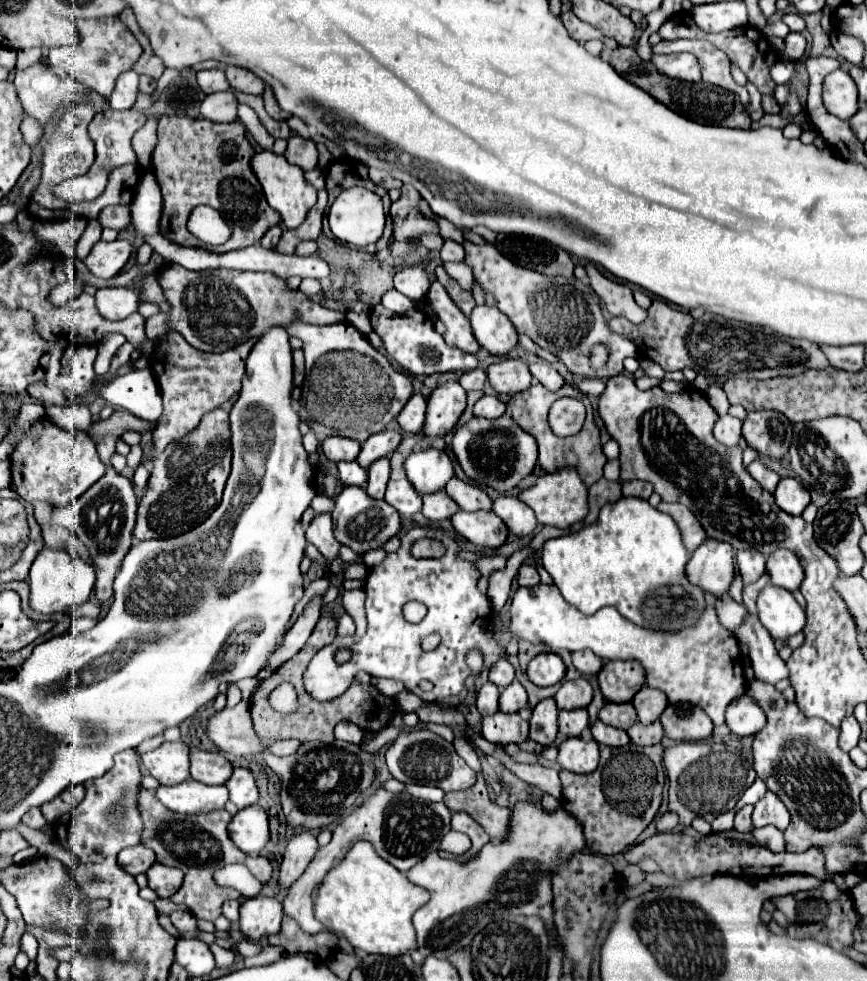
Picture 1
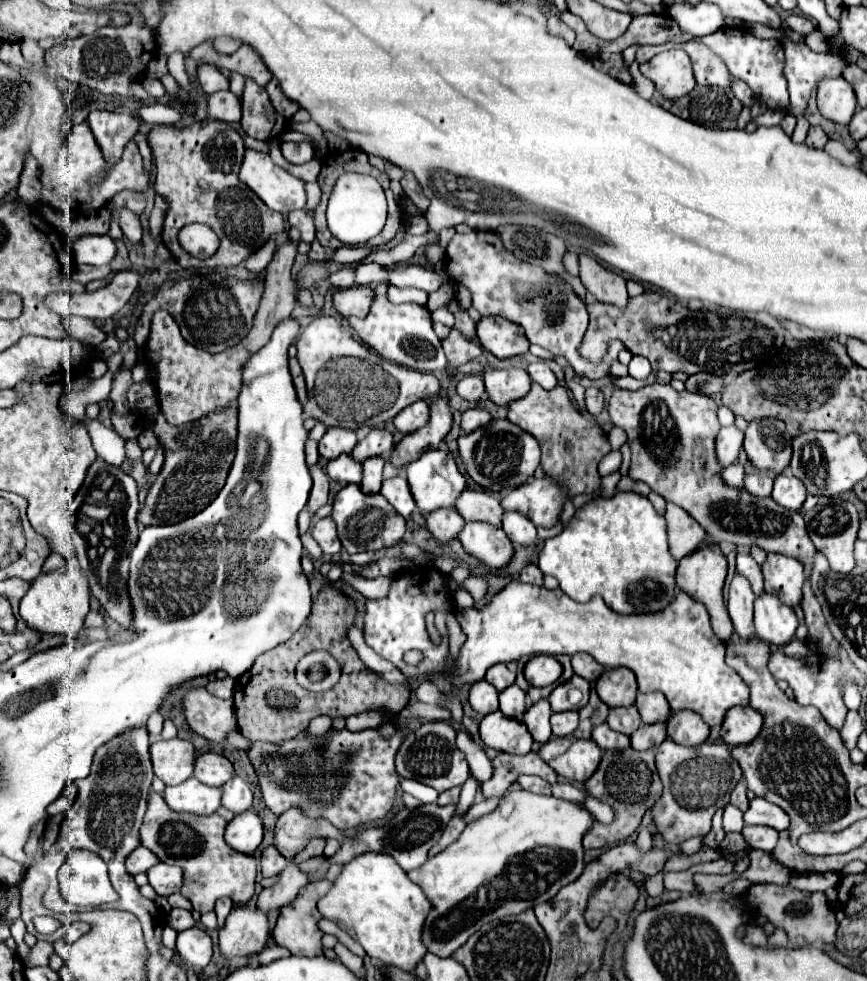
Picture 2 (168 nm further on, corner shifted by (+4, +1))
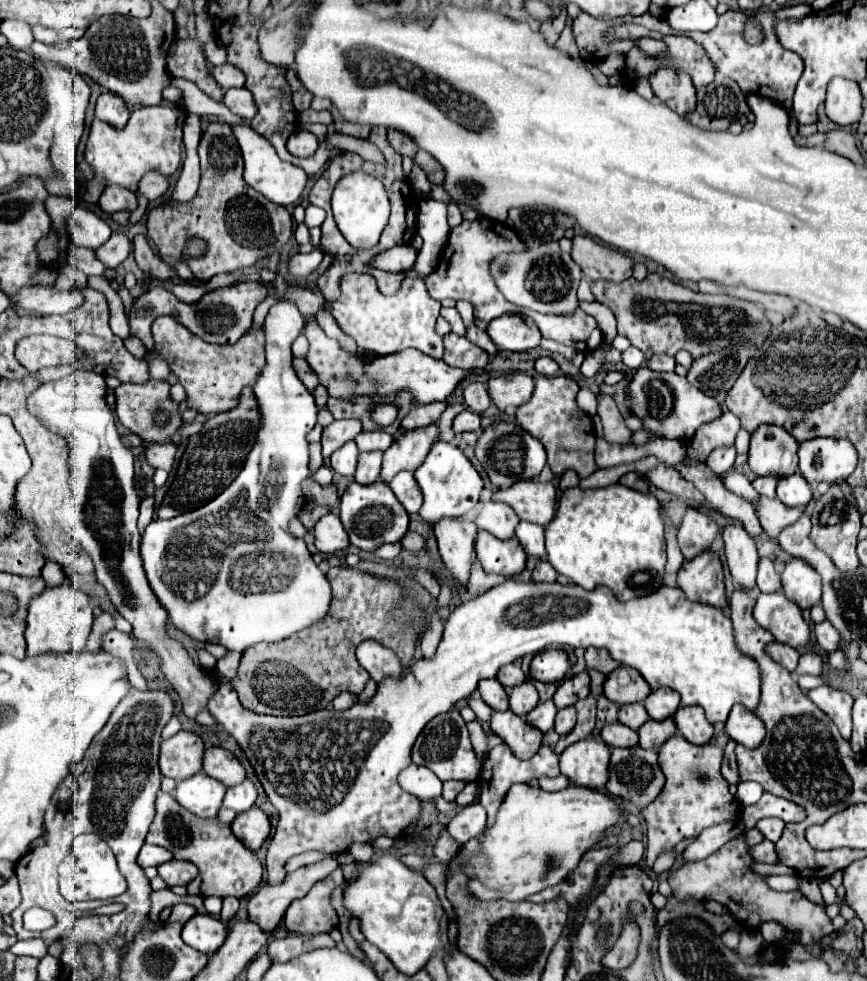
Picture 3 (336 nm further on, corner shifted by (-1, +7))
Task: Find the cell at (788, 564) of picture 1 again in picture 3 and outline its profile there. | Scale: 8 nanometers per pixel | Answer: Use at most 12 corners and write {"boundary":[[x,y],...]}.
{"boundary":[[803,559],[781,573],[785,595],[801,609],[821,599],[821,577]]}

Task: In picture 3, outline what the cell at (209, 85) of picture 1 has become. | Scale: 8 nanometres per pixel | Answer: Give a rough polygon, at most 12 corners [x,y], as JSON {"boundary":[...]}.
{"boundary":[[229,63],[213,67],[211,75],[223,89],[243,87],[243,73]]}

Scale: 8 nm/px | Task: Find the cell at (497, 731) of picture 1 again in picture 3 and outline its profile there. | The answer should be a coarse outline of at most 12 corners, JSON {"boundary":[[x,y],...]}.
{"boundary":[[493,711],[491,731],[519,759],[541,747],[543,733],[525,717]]}

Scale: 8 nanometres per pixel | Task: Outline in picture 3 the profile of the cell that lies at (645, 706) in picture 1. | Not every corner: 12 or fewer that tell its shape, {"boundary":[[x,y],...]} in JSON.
{"boundary":[[661,687],[643,705],[651,719],[663,721],[679,709],[679,693]]}

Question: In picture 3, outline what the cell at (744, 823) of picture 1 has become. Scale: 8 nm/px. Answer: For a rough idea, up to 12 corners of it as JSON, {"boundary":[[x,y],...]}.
{"boundary":[[735,741],[725,747],[723,777],[739,785],[739,765],[735,759]]}

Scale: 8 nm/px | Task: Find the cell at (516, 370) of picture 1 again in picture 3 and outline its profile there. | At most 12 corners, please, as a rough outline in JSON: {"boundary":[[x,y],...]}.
{"boundary":[[505,373],[489,379],[489,397],[505,411],[533,395],[533,377]]}

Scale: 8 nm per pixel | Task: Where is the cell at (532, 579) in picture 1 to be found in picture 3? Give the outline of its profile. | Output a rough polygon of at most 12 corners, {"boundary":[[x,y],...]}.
{"boundary":[[545,559],[533,569],[533,581],[555,581],[557,571]]}

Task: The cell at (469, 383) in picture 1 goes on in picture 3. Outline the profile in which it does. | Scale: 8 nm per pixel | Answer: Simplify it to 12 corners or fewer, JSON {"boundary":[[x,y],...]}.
{"boundary":[[479,381],[463,391],[465,405],[483,413],[491,403],[487,387]]}

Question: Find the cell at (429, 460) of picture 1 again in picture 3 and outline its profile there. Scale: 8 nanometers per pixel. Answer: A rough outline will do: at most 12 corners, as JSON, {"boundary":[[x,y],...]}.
{"boundary":[[437,441],[415,479],[429,523],[477,505],[483,479],[457,445]]}

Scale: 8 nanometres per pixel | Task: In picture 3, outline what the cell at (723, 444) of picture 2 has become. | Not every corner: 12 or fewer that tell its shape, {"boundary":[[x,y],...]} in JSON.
{"boundary":[[735,445],[717,447],[707,457],[715,475],[725,475],[733,463]]}

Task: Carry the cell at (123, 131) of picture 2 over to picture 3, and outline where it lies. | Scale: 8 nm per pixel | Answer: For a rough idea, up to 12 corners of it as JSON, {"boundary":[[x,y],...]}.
{"boundary":[[103,93],[95,117],[115,129],[129,121],[129,109],[115,93]]}

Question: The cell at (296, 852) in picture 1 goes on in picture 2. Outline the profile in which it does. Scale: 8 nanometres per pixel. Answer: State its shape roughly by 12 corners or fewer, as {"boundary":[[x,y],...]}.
{"boundary":[[298,865],[282,871],[280,883],[262,889],[256,907],[264,913],[292,903],[308,883]]}

